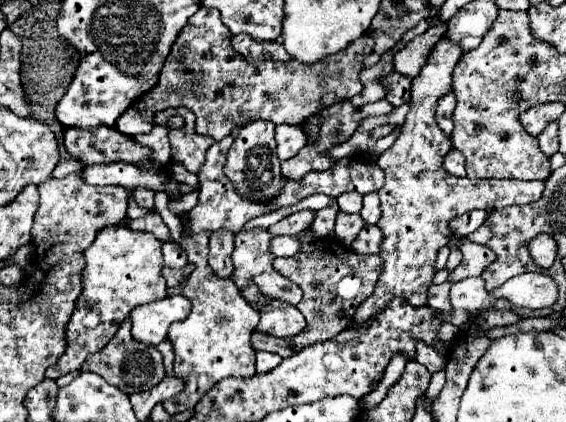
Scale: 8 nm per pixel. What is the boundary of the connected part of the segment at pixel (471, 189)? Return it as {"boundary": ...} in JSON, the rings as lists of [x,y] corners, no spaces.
{"boundary":[[[442,37],[442,41],[430,53],[426,69],[422,69],[420,75],[412,79],[412,107],[396,143],[380,155],[380,165],[386,173],[386,183],[380,189],[380,229],[384,233],[380,257],[384,259],[384,269],[380,273],[374,293],[356,309],[356,327],[362,327],[366,321],[382,313],[386,303],[390,303],[394,297],[400,297],[416,307],[426,305],[426,291],[436,275],[436,253],[442,245],[448,243],[448,221],[452,217],[468,213],[472,209],[502,209],[508,205],[532,203],[542,197],[544,181],[472,181],[468,177],[452,177],[444,171],[442,159],[453,148],[452,139],[438,127],[434,111],[438,99],[452,87],[452,69],[458,63],[460,55],[460,47]]]}

